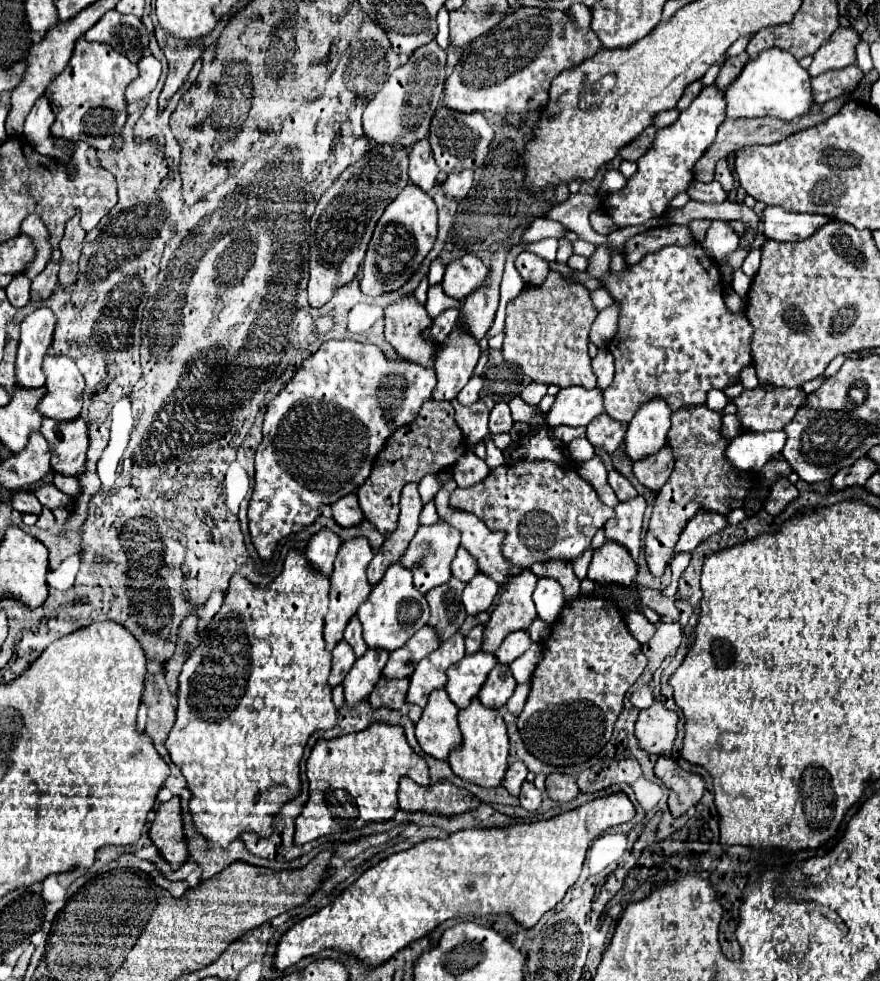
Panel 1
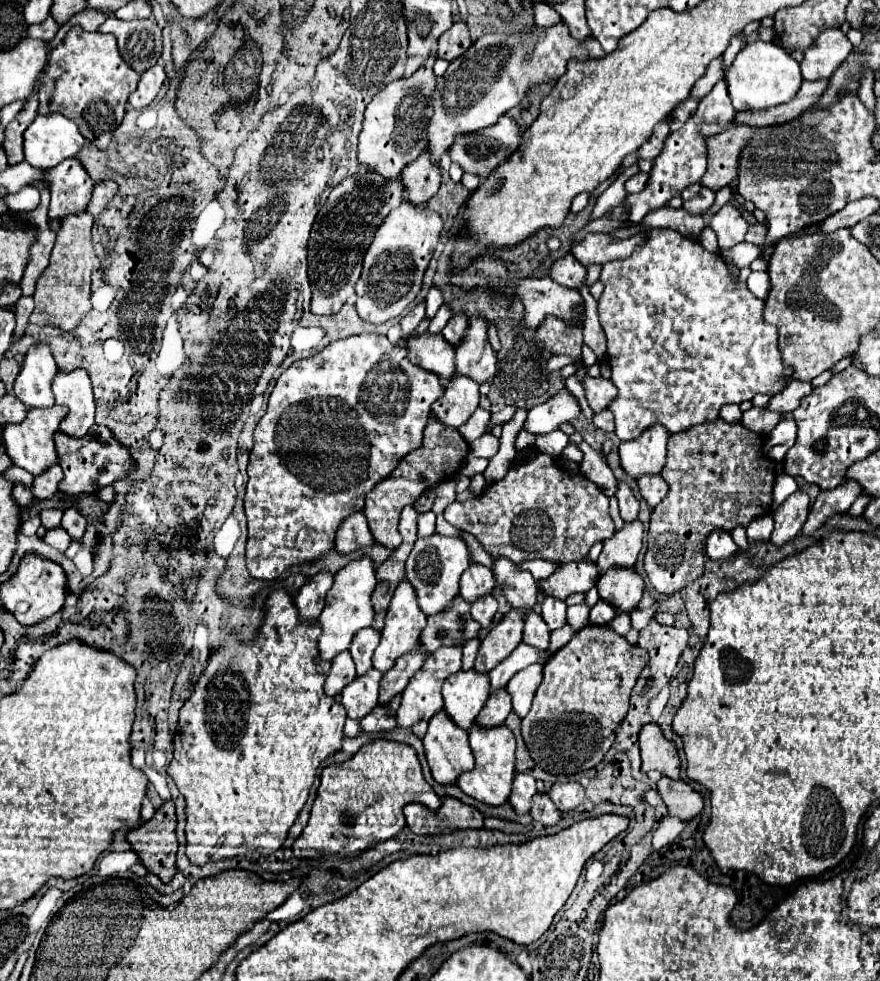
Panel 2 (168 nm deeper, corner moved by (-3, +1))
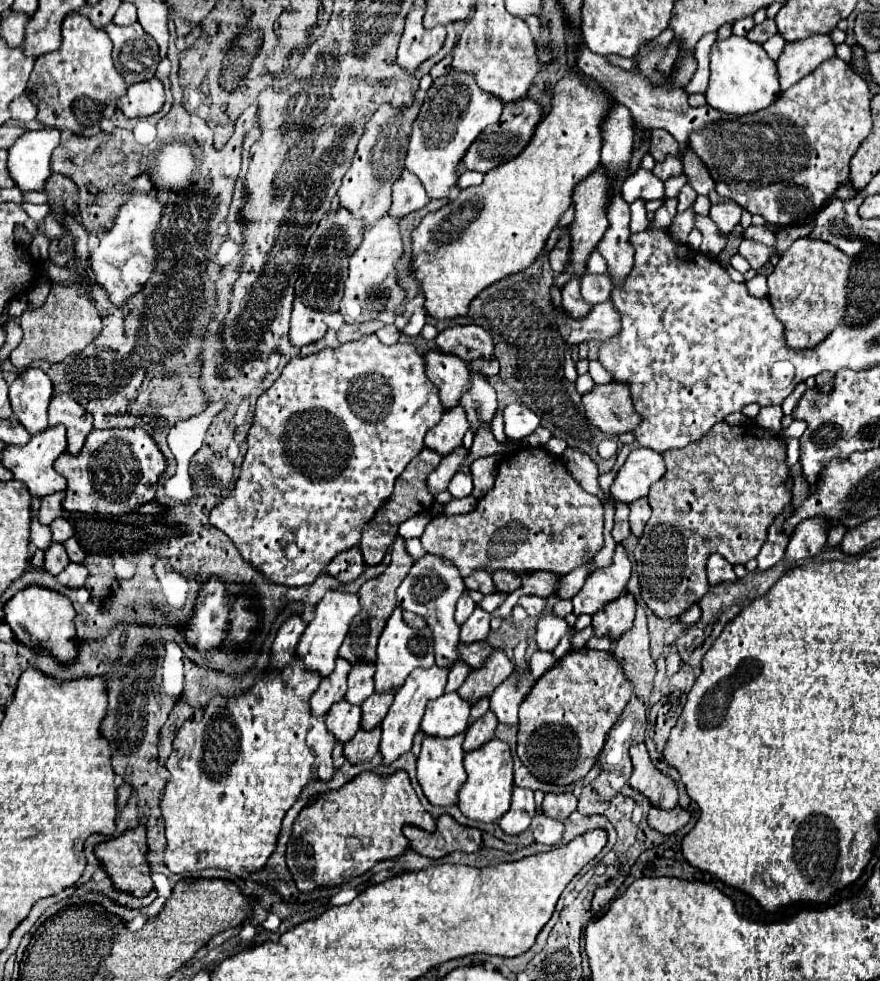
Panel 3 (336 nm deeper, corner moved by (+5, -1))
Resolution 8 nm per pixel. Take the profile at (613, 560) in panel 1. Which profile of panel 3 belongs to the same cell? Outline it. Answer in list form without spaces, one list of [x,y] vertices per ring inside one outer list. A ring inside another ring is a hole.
[[[623,593],[609,605],[603,605],[599,613],[593,615],[595,635],[611,635],[613,639],[621,637],[635,619],[635,597],[631,593]]]

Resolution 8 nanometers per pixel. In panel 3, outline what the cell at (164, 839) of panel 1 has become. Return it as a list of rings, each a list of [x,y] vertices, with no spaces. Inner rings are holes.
[[[137,825],[135,829],[129,829],[119,837],[113,837],[113,839],[107,839],[107,841],[99,843],[95,853],[97,853],[97,859],[103,863],[105,871],[111,875],[113,885],[117,889],[127,891],[127,893],[131,893],[135,897],[145,897],[153,889],[151,867],[149,867],[149,861],[147,861],[149,845],[147,845],[147,829],[145,829],[145,825]]]

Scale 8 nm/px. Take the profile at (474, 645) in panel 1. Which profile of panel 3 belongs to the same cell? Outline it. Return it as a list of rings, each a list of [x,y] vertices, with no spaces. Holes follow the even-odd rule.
[[[463,661],[451,665],[451,673],[449,673],[449,681],[447,681],[445,691],[457,691],[461,687],[461,683],[465,681],[469,671],[471,671],[471,667],[467,667]]]

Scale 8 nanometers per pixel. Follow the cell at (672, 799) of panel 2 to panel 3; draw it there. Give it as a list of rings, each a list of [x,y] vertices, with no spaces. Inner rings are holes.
[[[651,805],[651,809],[649,809],[649,825],[653,829],[661,831],[663,835],[671,835],[671,833],[679,831],[689,819],[691,819],[689,811],[681,809],[679,805],[673,809],[661,809],[657,805]]]

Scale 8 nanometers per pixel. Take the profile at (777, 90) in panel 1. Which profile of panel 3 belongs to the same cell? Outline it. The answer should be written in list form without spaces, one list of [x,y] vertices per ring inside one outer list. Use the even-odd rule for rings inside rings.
[[[731,35],[725,41],[717,41],[711,49],[711,79],[705,91],[707,103],[719,111],[747,115],[761,111],[777,101],[781,93],[779,73],[775,61],[765,53],[759,43],[749,41],[747,37]]]

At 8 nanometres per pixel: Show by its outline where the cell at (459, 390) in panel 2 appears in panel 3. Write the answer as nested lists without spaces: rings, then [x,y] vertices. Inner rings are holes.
[[[463,405],[445,409],[441,415],[441,421],[427,431],[425,445],[429,445],[429,449],[439,451],[441,455],[447,455],[463,443],[463,435],[467,431],[467,427],[469,427],[469,423],[467,423],[467,413],[465,413]]]

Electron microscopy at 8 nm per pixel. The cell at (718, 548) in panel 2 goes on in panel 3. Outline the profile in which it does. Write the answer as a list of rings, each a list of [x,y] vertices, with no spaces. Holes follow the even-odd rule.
[[[713,553],[707,561],[707,579],[709,585],[717,585],[721,581],[735,581],[737,575],[727,559],[723,559],[719,553]]]

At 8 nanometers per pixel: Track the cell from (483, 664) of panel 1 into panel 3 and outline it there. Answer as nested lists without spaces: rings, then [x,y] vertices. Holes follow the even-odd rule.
[[[457,691],[443,693],[427,703],[427,711],[421,721],[421,731],[435,737],[453,737],[467,729],[471,703]]]

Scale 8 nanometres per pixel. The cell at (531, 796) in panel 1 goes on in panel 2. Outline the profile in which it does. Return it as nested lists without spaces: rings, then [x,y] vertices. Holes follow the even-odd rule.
[[[537,793],[535,799],[533,799],[531,817],[533,817],[533,821],[541,821],[545,827],[553,827],[561,819],[561,811],[553,805],[553,801],[549,799],[549,795]]]

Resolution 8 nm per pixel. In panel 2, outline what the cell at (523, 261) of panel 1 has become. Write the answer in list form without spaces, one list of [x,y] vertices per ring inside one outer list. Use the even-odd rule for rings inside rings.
[[[567,253],[563,259],[559,259],[551,265],[549,277],[555,279],[563,287],[571,287],[571,289],[579,291],[581,287],[585,287],[587,269],[579,261],[575,261],[571,253]]]

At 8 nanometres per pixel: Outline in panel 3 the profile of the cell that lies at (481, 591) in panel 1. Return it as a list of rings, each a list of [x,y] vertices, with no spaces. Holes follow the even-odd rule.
[[[477,605],[471,617],[461,625],[461,641],[485,641],[489,635],[489,619],[491,615]]]

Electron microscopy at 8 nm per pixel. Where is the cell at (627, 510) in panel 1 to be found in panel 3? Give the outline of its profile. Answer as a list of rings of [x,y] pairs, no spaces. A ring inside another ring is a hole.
[[[617,543],[611,565],[589,573],[589,577],[585,579],[585,585],[571,599],[573,607],[575,607],[573,613],[575,615],[581,615],[581,613],[593,615],[595,611],[603,609],[605,603],[609,603],[615,597],[625,593],[629,575],[631,575],[631,561],[629,561],[627,549],[623,547],[623,543]]]

